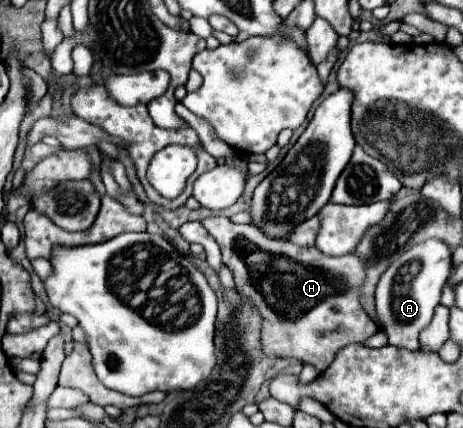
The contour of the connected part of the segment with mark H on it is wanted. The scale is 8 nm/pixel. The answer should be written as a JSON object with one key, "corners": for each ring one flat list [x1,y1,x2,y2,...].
{"corners":[[207,218,203,220,207,232,217,240,223,254,223,264,233,272,237,290,249,298,251,304,263,316,263,352,267,356,293,356,299,358,303,364,313,364,319,370,325,370,335,354,355,342,365,342,377,332,375,322,363,312,359,306,359,294,363,284,365,264,355,254,345,256,325,256,317,252,315,246,295,246,287,240,277,240,255,228,253,224,233,224,229,218]]}

